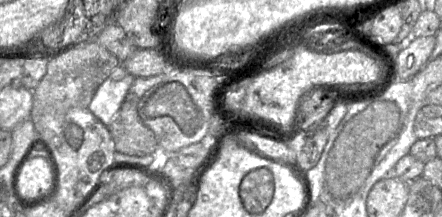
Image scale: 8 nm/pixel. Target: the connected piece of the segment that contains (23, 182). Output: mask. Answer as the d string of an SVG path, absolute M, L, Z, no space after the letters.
M41 157L32 158L21 170L18 188L25 197L47 195L52 188L52 170L47 161Z

